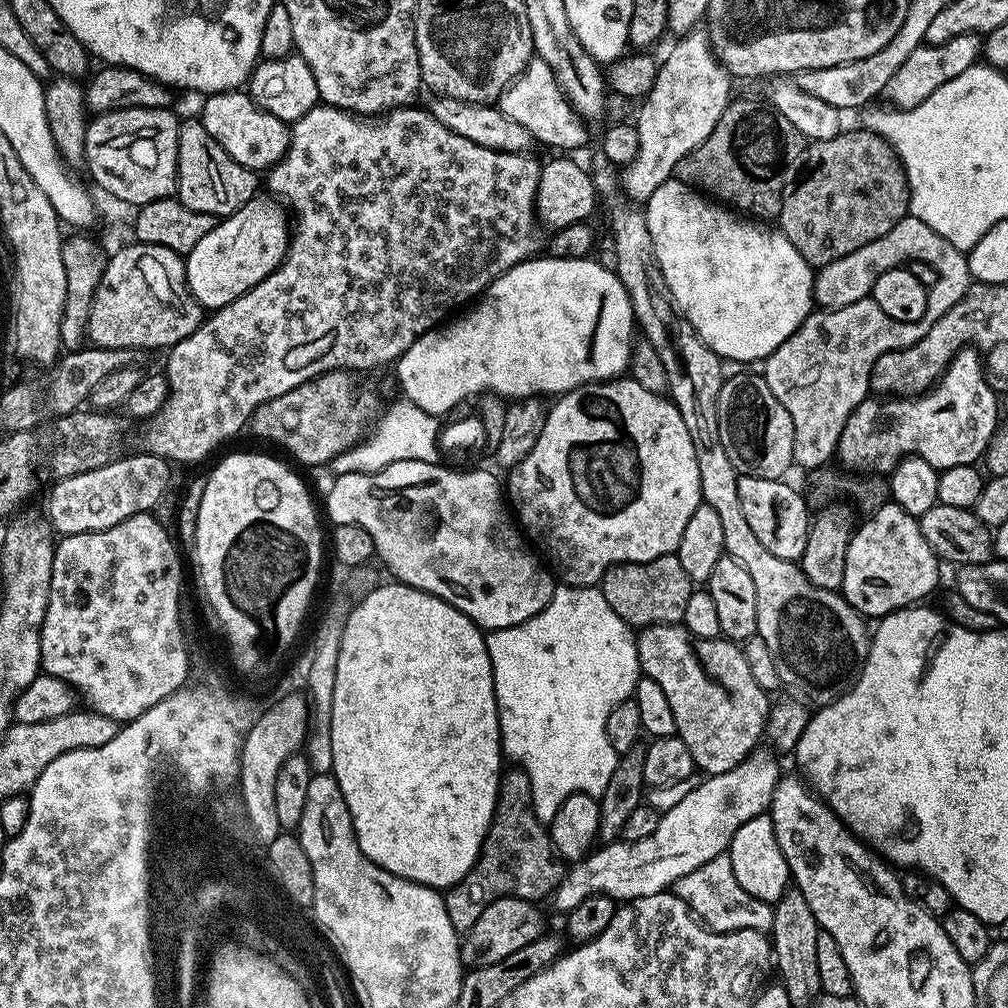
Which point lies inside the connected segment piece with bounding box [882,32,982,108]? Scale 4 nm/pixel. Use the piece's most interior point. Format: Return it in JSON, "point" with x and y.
{"point":[932,65]}

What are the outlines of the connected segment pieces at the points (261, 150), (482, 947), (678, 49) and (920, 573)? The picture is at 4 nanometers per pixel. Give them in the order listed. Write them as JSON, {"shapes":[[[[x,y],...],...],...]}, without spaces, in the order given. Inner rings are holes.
{"shapes":[[[[244,90],[230,92],[217,92],[209,95],[204,104],[204,116],[202,123],[204,128],[242,166],[246,166],[252,172],[260,174],[269,168],[273,168],[286,154],[290,139],[289,125],[284,121],[274,118],[274,114],[261,112]]],[[[503,896],[478,917],[478,922],[468,932],[463,933],[460,946],[460,958],[465,965],[485,968],[494,966],[494,962],[502,962],[502,958],[510,958],[514,950],[522,950],[522,946],[530,946],[538,937],[545,935],[544,916],[531,900],[521,900],[519,896]]],[[[702,28],[692,29],[691,32],[687,32],[684,35],[679,37],[680,42],[676,43],[672,50],[667,54],[665,60],[661,61],[658,77],[655,79],[655,84],[651,88],[651,92],[646,97],[646,99],[639,105],[641,106],[638,112],[638,118],[635,117],[634,123],[636,129],[638,130],[638,140],[639,146],[636,151],[636,157],[631,161],[631,163],[625,165],[623,172],[621,173],[621,184],[625,188],[626,196],[637,203],[645,203],[650,194],[654,192],[662,184],[662,182],[669,180],[673,177],[674,166],[680,164],[682,158],[686,156],[692,149],[696,149],[702,142],[706,140],[710,136],[712,130],[714,130],[714,126],[717,125],[719,118],[728,108],[728,105],[731,101],[732,94],[730,94],[730,83],[732,83],[732,77],[729,75],[727,70],[725,70],[724,66],[720,61],[716,58],[715,53],[712,51],[711,40],[707,34],[707,31]]],[[[889,503],[871,513],[864,525],[857,527],[852,533],[852,541],[846,550],[846,574],[842,595],[848,605],[855,608],[865,618],[889,616],[900,608],[916,606],[923,596],[928,596],[936,588],[940,580],[941,561],[936,559],[934,550],[930,550],[930,542],[922,538],[920,521],[917,517],[906,514],[902,506]]]]}

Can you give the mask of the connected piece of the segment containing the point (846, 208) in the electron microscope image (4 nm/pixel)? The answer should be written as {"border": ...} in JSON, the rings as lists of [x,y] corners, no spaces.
{"border":[[[841,130],[834,138],[811,141],[794,179],[784,189],[779,231],[813,266],[854,254],[909,215],[908,179],[895,150],[878,134],[859,131]]]}

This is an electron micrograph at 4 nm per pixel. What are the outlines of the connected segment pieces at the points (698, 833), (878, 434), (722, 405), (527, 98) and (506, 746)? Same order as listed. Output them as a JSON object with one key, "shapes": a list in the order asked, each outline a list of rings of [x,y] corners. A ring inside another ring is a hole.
{"shapes":[[[[754,750],[734,770],[726,770],[726,774],[708,776],[701,784],[693,783],[690,794],[678,806],[663,809],[654,834],[637,840],[617,838],[601,843],[583,860],[575,861],[554,893],[560,914],[567,914],[582,898],[599,892],[617,902],[658,894],[671,889],[690,870],[698,870],[698,866],[710,862],[710,858],[725,855],[738,826],[771,809],[774,786],[780,781],[782,769],[775,751],[760,751]]],[[[969,346],[960,351],[944,371],[943,376],[926,392],[918,396],[903,398],[869,398],[856,407],[854,414],[846,418],[842,434],[838,438],[835,459],[839,467],[849,473],[890,474],[898,462],[906,456],[921,456],[937,470],[963,464],[975,465],[988,448],[990,438],[996,433],[996,392],[988,385],[982,356],[975,347]]],[[[746,372],[725,380],[718,390],[716,413],[718,438],[722,438],[722,447],[739,475],[771,480],[789,475],[788,468],[793,467],[794,422],[790,422],[786,406],[774,398],[774,390],[766,386],[763,376]]],[[[533,58],[523,68],[524,73],[501,94],[498,101],[500,112],[525,128],[532,135],[533,141],[541,140],[552,148],[560,148],[556,150],[582,147],[588,136],[584,129],[587,128],[585,121],[580,119],[579,114],[568,104],[568,99],[560,93],[550,66],[546,66],[546,62],[538,58]]],[[[560,586],[555,589],[550,602],[534,618],[526,618],[526,622],[506,626],[505,628],[491,629],[485,635],[486,650],[490,654],[492,663],[492,677],[494,678],[494,690],[496,691],[496,709],[500,719],[500,747],[503,755],[512,759],[513,765],[519,766],[530,778],[530,790],[534,802],[534,814],[546,826],[551,825],[554,814],[558,814],[558,806],[570,798],[570,794],[586,794],[587,796],[599,797],[610,783],[610,774],[614,774],[618,754],[614,746],[610,746],[610,738],[606,738],[606,718],[610,718],[610,710],[618,706],[618,702],[629,699],[636,691],[636,683],[641,678],[640,663],[638,662],[638,650],[636,649],[636,636],[630,625],[618,614],[614,614],[610,602],[602,595],[599,587],[573,588],[571,586]]]]}

